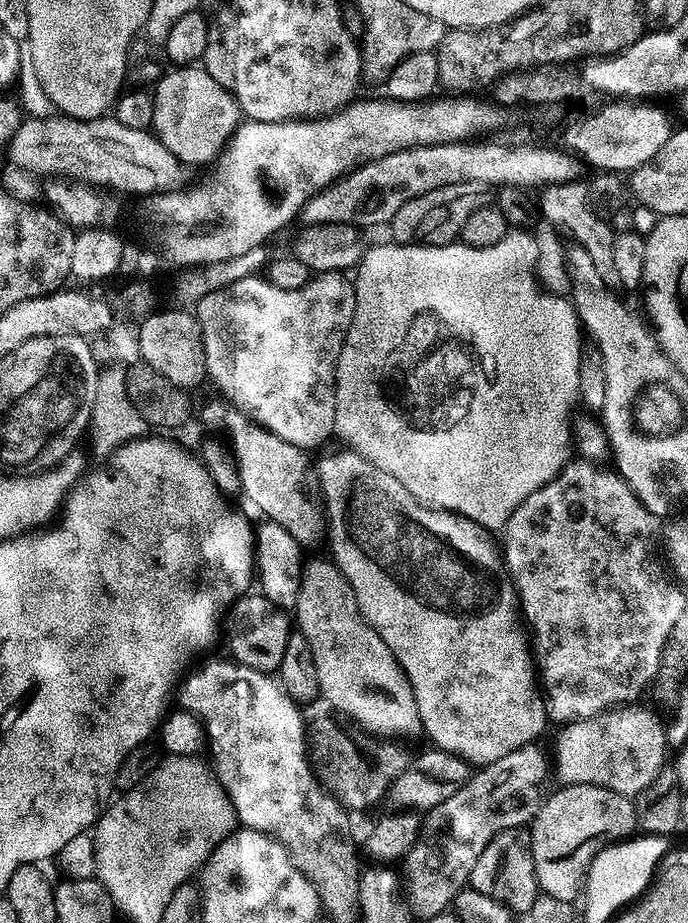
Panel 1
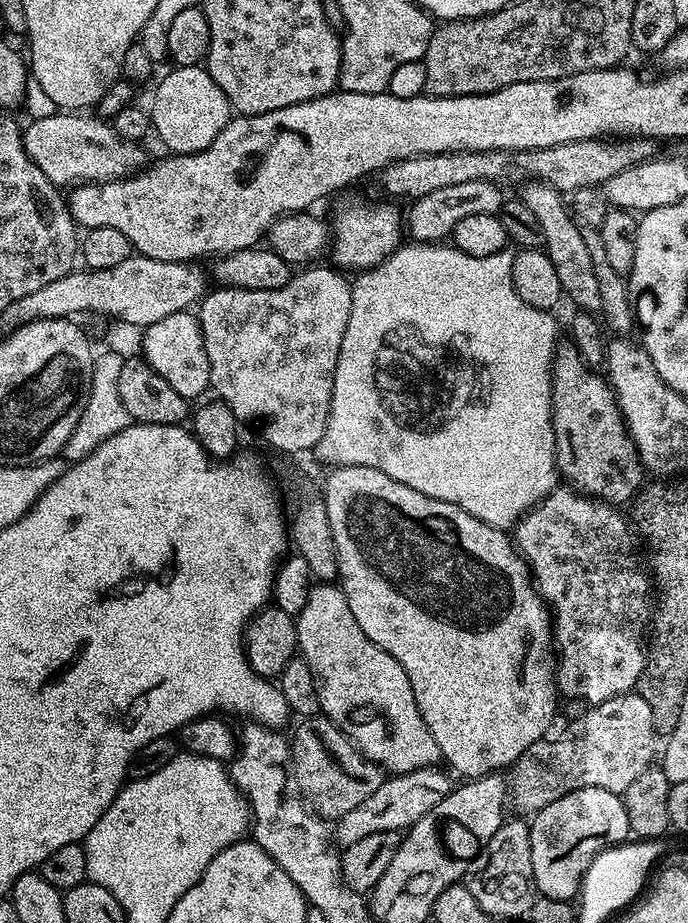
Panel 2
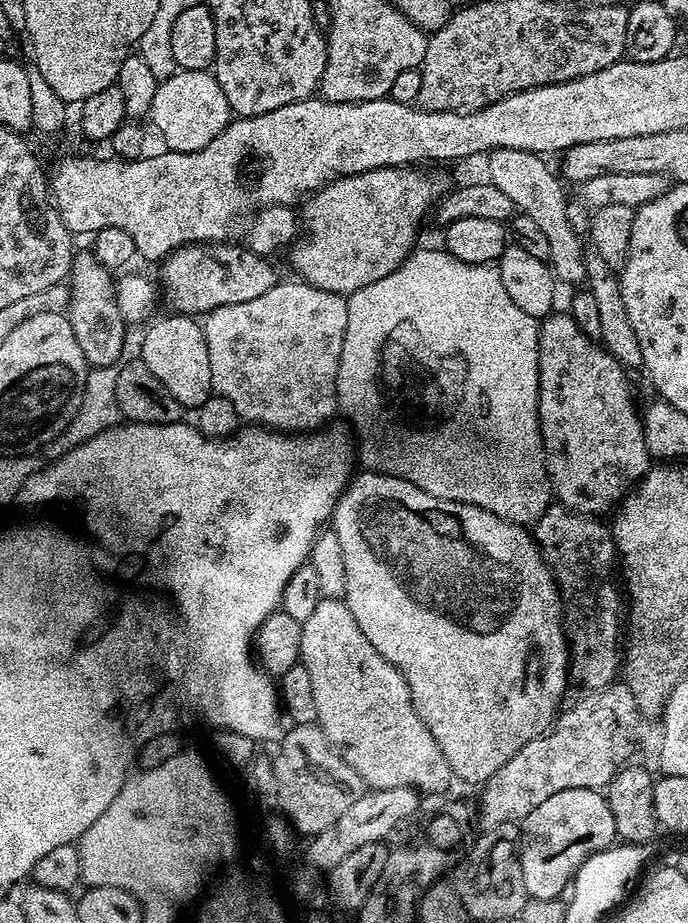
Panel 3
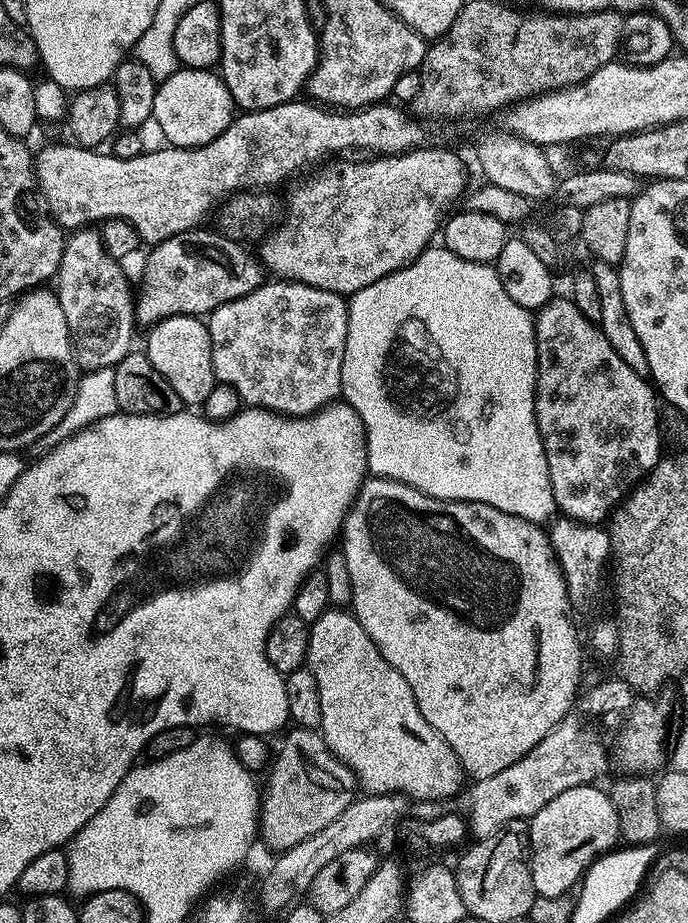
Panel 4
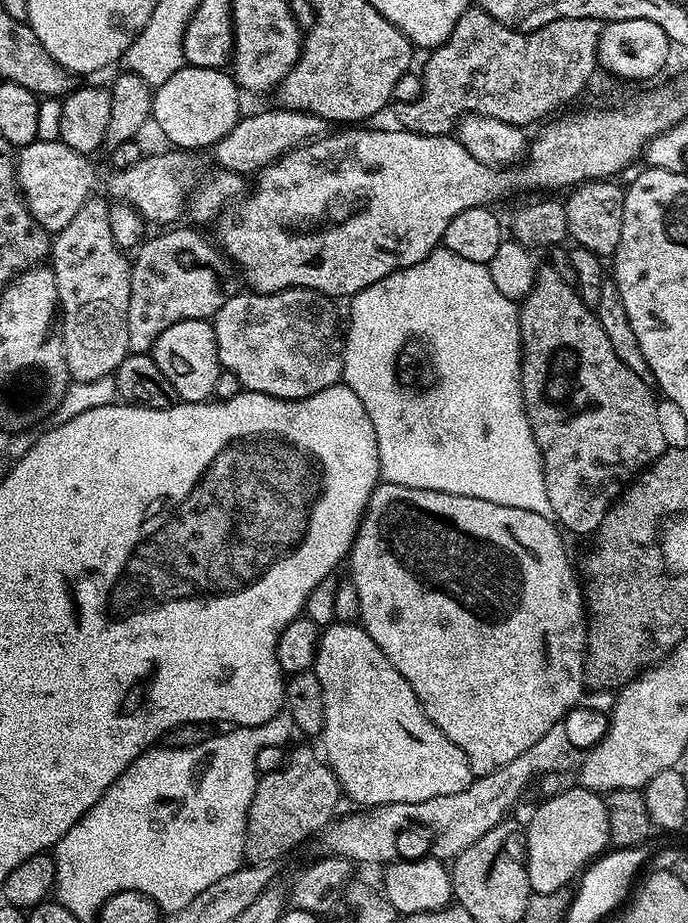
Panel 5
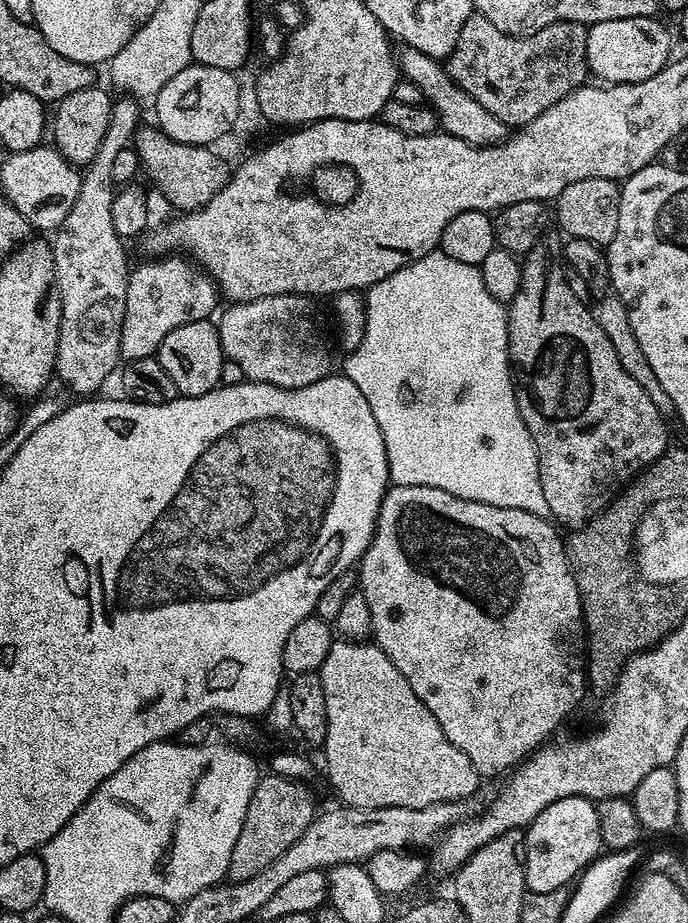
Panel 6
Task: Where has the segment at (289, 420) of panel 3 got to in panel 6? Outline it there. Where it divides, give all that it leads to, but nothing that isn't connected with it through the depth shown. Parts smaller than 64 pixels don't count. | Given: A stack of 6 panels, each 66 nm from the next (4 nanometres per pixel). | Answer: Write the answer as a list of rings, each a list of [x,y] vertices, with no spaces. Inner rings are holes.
[[[290,294],[229,303],[218,319],[225,357],[242,366],[245,380],[283,388],[301,388],[310,382],[318,382],[333,368],[316,325],[316,316],[312,313],[312,304],[309,297]]]

